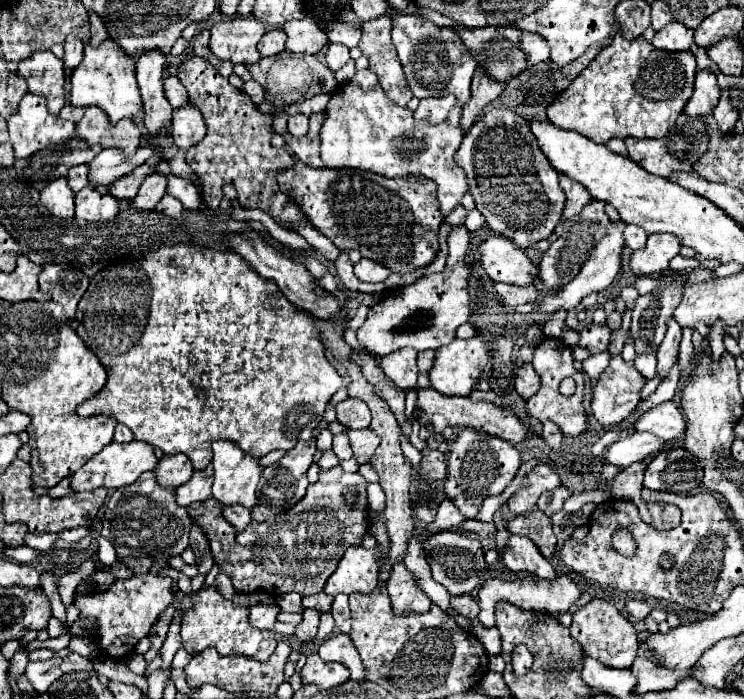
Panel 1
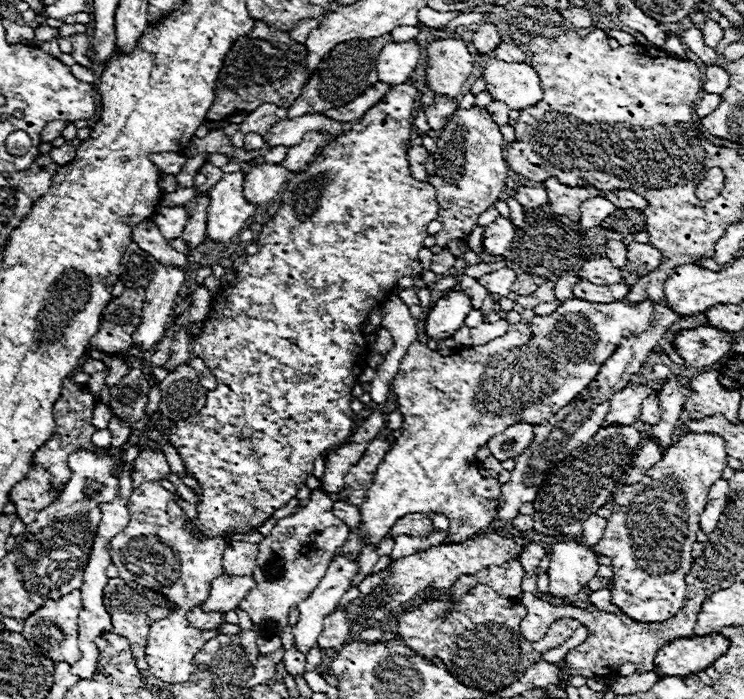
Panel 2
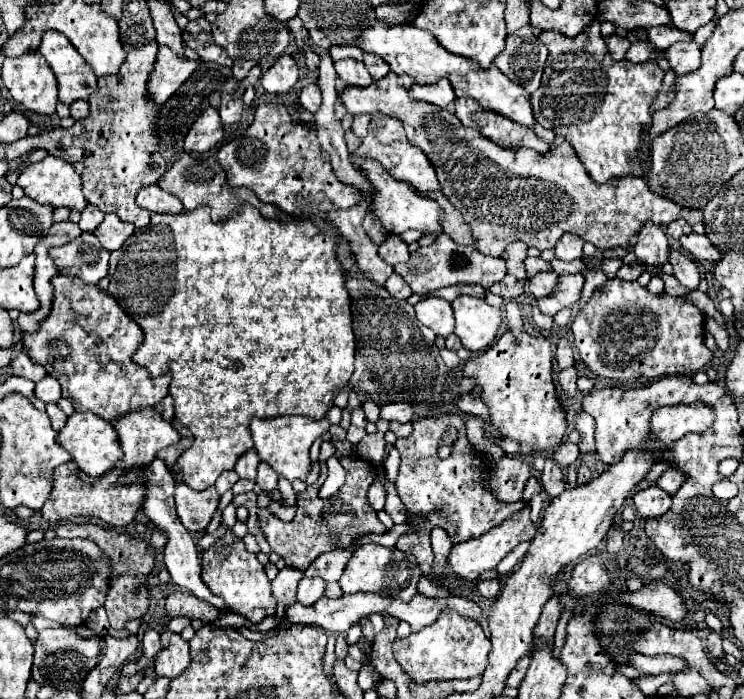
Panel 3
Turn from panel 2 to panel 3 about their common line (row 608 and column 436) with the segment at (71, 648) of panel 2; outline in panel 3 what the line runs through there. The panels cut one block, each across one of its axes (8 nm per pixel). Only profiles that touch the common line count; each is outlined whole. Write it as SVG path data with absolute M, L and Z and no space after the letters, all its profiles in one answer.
M376 20L374 26L370 26L362 36L352 40L352 46L358 46L362 52L376 54L382 58L392 72L396 74L408 74L414 78L416 84L434 84L440 78L448 78L454 92L458 96L468 96L482 104L488 110L500 112L502 116L508 116L510 120L524 124L524 126L534 126L534 114L530 108L530 96L524 92L524 88L512 84L494 64L490 68L480 68L474 60L464 60L464 56L456 56L442 48L442 44L436 40L432 32L424 32L412 24L396 24L388 26L382 20Z

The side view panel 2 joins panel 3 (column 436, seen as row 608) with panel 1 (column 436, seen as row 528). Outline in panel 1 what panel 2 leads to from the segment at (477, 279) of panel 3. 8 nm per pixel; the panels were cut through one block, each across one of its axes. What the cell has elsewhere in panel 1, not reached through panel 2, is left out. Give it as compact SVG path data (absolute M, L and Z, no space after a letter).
M454 226L448 236L448 258L444 270L436 274L424 274L414 284L394 288L382 300L378 300L370 308L366 322L358 330L360 346L378 356L386 356L406 346L422 352L438 350L450 344L456 338L458 326L468 322L470 316L470 270L466 264L468 242L470 234L466 226Z

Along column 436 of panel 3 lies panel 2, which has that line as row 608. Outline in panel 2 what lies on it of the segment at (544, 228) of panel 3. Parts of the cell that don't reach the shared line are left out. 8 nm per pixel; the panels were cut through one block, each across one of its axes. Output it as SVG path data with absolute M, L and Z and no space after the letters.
M110 578L106 588L104 588L104 604L108 608L108 614L112 618L114 624L114 632L120 636L126 636L130 642L130 648L134 652L136 664L140 670L146 670L148 664L144 660L146 656L146 638L148 638L148 630L156 620L162 620L166 616L170 616L170 612L174 612L172 604L168 602L168 598L156 590L150 588L140 588L140 584L134 582L126 582L122 578Z

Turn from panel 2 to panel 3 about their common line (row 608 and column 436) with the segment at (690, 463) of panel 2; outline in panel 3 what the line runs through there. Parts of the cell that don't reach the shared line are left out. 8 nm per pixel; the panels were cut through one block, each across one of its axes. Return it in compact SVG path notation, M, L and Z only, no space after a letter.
M444 610L432 626L408 636L406 640L394 642L396 660L416 682L454 680L454 678L466 680L472 676L480 676L488 664L488 652L490 640L484 634L482 626L470 618L460 616L454 610Z

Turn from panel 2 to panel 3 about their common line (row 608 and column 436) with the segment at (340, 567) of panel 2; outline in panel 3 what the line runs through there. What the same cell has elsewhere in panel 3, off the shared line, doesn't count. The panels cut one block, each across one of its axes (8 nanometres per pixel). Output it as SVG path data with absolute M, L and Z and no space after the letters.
M426 298L418 302L414 308L416 308L416 316L420 318L420 322L432 328L438 336L446 338L454 332L454 314L452 314L452 306L448 300Z

